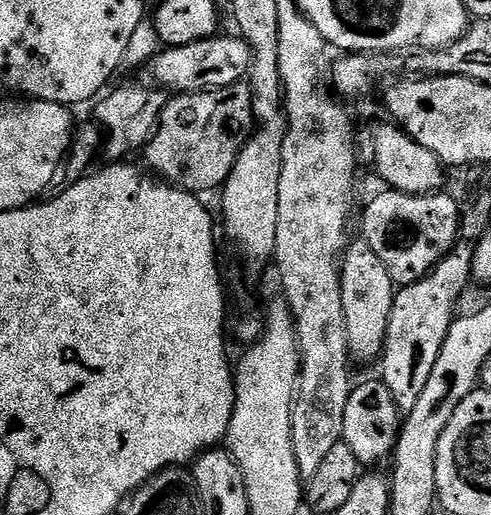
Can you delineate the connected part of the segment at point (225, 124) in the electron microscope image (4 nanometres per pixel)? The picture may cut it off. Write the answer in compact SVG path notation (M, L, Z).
M246 84L206 89L203 93L181 93L164 104L159 124L141 157L147 160L146 168L158 180L187 193L204 195L210 189L222 190L233 171L233 163L237 163L237 155L255 132L255 127L251 90Z

